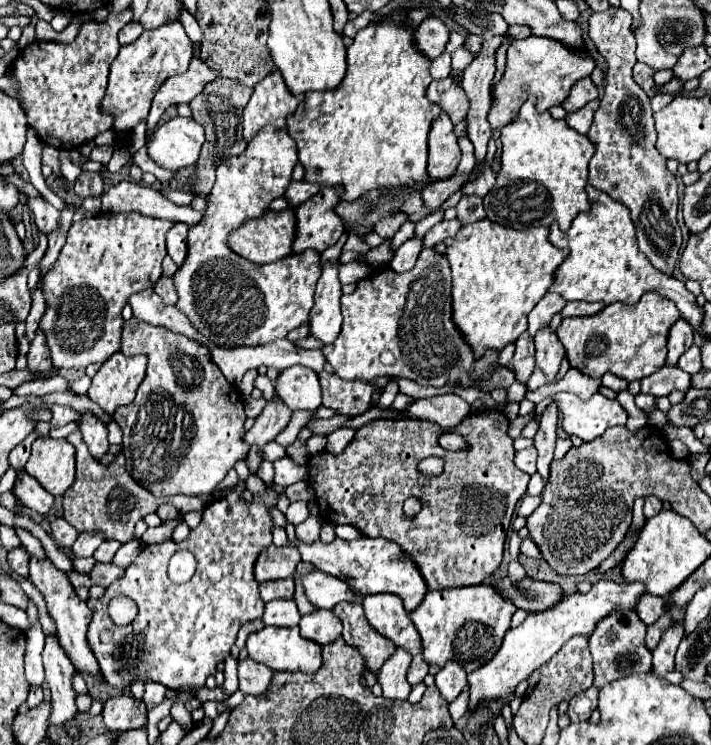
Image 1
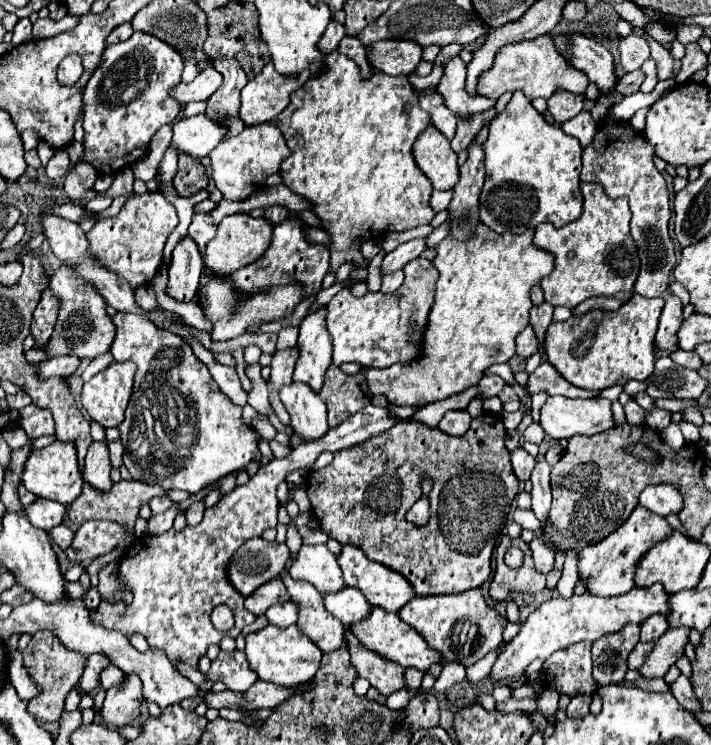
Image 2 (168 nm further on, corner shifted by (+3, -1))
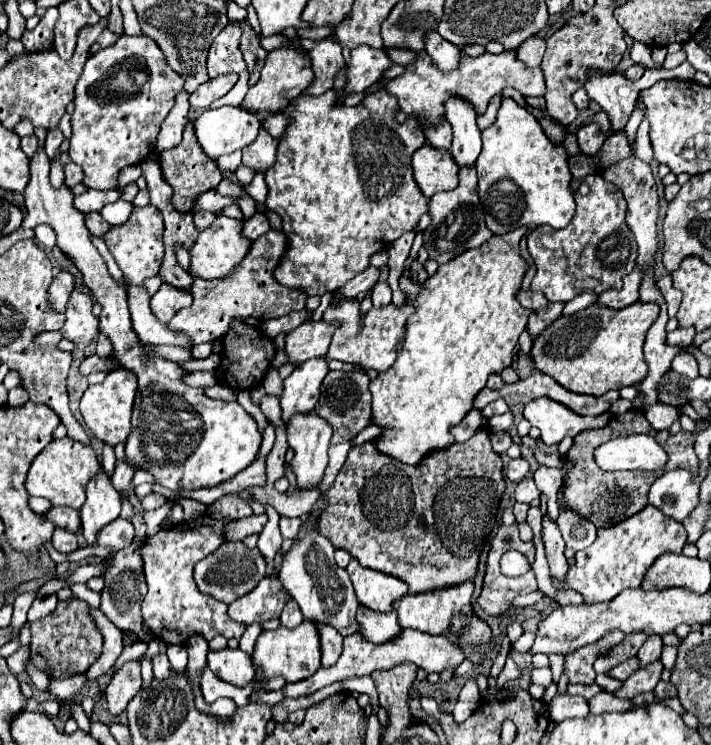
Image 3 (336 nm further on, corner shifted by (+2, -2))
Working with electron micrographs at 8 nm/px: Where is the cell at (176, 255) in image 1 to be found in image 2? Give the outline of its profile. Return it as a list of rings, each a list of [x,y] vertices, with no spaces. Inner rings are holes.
[[[184,236],[172,252],[172,264],[168,268],[168,294],[176,300],[190,302],[196,296],[202,270],[204,262],[196,242],[190,236]]]

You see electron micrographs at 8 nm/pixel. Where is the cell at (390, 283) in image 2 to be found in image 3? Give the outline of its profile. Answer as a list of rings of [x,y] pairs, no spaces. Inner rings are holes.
[[[377,283],[371,291],[371,299],[373,299],[373,307],[385,307],[391,303],[391,289],[387,283]]]

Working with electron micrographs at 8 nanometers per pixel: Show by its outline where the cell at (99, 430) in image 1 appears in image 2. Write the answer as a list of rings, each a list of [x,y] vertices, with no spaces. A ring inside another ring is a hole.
[[[92,442],[86,454],[86,468],[84,468],[84,478],[88,484],[92,484],[98,490],[110,490],[112,480],[110,480],[110,458],[108,458],[108,446],[106,442]]]

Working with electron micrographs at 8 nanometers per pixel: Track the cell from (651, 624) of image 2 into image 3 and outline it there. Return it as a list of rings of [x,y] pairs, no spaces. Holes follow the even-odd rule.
[[[653,635],[645,641],[645,645],[639,649],[637,653],[637,659],[639,659],[639,667],[645,667],[645,665],[651,665],[653,661],[659,659],[661,655],[661,649],[663,649],[663,643],[661,643],[661,637],[659,635]]]

